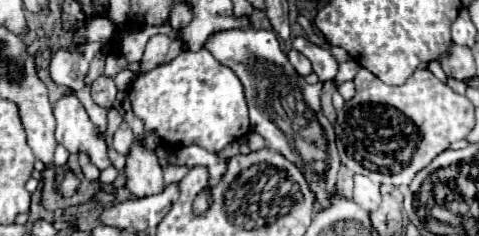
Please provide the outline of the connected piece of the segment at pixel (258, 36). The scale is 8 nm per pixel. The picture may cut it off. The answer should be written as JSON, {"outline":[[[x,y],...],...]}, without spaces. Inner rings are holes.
{"outline":[[[253,27],[217,31],[207,39],[205,49],[219,63],[227,65],[243,83],[245,99],[249,105],[251,129],[267,139],[269,149],[281,153],[301,169],[317,197],[315,211],[327,207],[329,197],[335,191],[341,161],[335,149],[333,127],[321,113],[319,105],[323,79],[319,79],[317,85],[307,85],[305,79],[297,75],[297,71],[291,67],[273,31]],[[319,121],[323,121],[323,125]],[[305,129],[315,129],[311,139],[307,137],[307,133],[303,133]]]}

